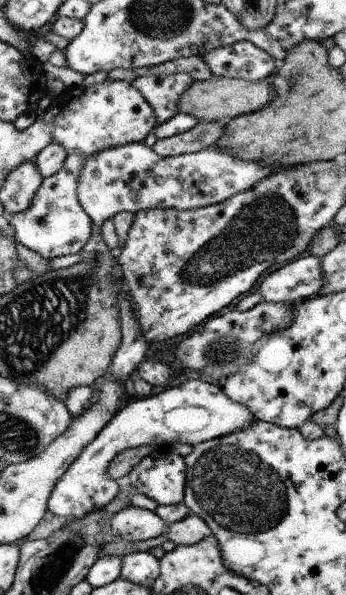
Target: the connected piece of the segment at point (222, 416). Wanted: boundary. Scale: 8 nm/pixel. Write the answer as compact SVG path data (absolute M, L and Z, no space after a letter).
M189 379L184 381L179 387L171 387L156 395L141 398L126 404L105 427L95 436L95 439L81 451L81 455L73 463L71 467L63 473L63 477L57 481L57 485L51 491L51 497L48 501L48 510L51 513L63 518L81 519L87 513L91 513L93 509L105 509L115 497L120 496L121 491L116 479L111 479L107 469L109 463L117 457L119 453L125 449L139 447L141 445L152 445L155 447L167 443L182 443L195 445L217 439L221 435L231 435L237 431L243 431L245 427L249 427L255 420L253 413L239 403L233 403L219 385L211 384L200 379Z

